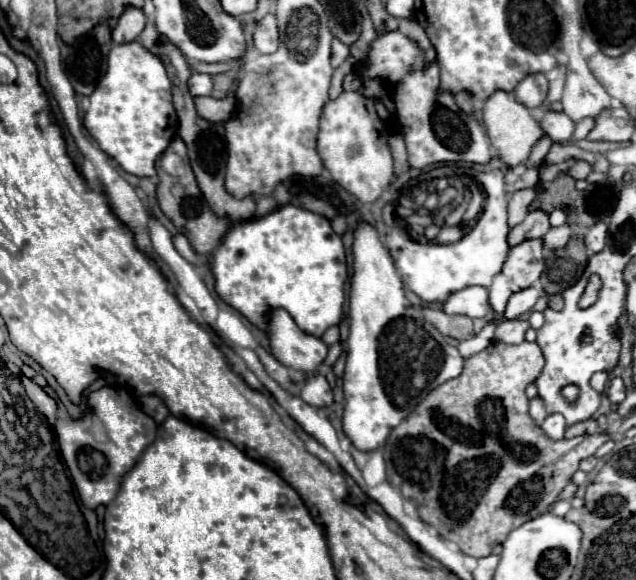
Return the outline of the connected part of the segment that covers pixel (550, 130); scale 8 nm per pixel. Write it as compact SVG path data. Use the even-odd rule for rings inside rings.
M547 110L539 124L541 124L543 132L549 134L555 142L569 140L575 130L575 122L571 122L571 118L567 118L567 114L563 114L563 112L549 112Z

